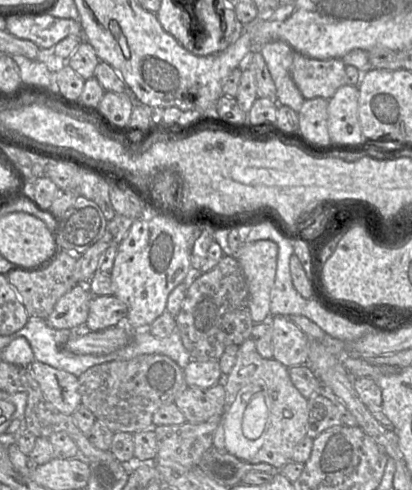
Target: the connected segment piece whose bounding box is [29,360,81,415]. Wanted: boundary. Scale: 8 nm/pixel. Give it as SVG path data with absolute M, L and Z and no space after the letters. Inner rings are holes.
M36 360L29 369L45 400L57 411L71 415L81 405L77 376Z

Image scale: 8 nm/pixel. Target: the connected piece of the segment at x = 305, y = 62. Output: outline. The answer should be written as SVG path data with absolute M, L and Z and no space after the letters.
M295 53L291 66L291 77L305 99L330 99L335 92L346 85L346 65L341 59L316 60Z

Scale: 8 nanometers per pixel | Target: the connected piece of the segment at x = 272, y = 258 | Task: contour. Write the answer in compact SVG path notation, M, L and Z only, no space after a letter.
M270 240L246 242L235 254L249 292L254 324L271 323L271 290L275 283L278 246Z

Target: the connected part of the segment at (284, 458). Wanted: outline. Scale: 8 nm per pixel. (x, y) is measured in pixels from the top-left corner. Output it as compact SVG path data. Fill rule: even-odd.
M249 338L239 346L236 362L223 377L221 384L225 390L226 410L219 417L213 448L228 452L250 464L267 463L280 470L291 461L294 447L306 437L308 424L308 399L293 385L289 368L273 358L262 358L255 343Z

